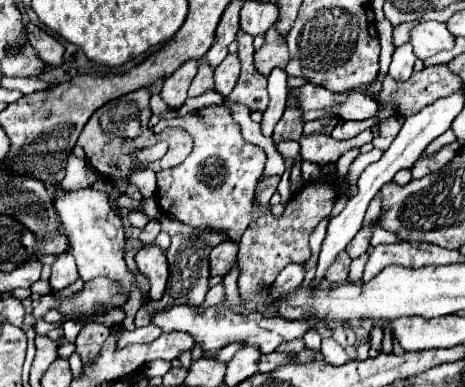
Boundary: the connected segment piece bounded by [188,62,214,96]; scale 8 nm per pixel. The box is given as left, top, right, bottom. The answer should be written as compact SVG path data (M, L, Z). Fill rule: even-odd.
M204 62L198 66L198 74L194 76L192 84L190 84L190 90L188 90L188 96L200 96L202 92L206 90L212 90L212 74L214 70L204 66Z

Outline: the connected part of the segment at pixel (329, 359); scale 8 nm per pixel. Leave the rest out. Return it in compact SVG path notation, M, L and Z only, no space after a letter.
M334 338L324 340L324 342L322 342L320 352L322 352L322 356L324 356L324 362L326 362L326 364L340 366L340 364L348 362L348 356L346 356L344 348L342 348L342 346L340 346L340 344L338 344Z

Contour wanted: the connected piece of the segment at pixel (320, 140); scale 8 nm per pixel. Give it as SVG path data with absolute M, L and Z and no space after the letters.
M366 128L358 136L354 136L352 140L340 140L340 142L328 134L302 134L298 140L300 142L300 156L302 156L302 160L310 160L314 164L324 166L324 164L336 162L350 148L372 142L372 138L374 138L372 128Z

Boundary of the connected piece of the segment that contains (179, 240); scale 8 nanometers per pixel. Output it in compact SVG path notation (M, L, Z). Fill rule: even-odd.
M160 216L158 218L160 226L164 232L170 234L172 238L172 244L166 252L168 256L168 264L170 264L170 278L168 278L168 284L166 284L166 290L164 290L164 296L158 300L158 302L150 302L148 306L142 306L134 318L134 324L136 328L140 326L148 326L150 324L150 318L152 318L152 310L166 310L168 306L174 306L174 304L190 304L190 306L200 306L206 298L206 292L208 292L208 280L210 280L210 262L208 262L208 254L210 250L206 248L214 248L222 242L226 242L226 234L224 230L212 230L212 228L192 228L192 226L186 226L182 222L178 222L176 218L170 218L170 216Z

